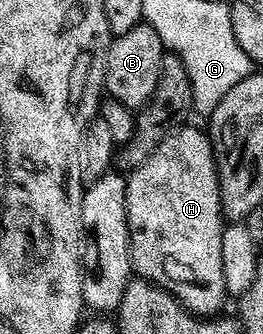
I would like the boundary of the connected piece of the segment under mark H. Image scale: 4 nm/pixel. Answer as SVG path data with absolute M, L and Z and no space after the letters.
M177 127L158 142L155 150L148 155L137 168L131 169L127 173L126 179L126 222L130 230L130 254L132 255L132 271L141 280L151 280L159 288L164 288L170 295L176 297L181 304L190 312L195 312L198 316L205 318L221 311L220 303L226 300L224 290L224 279L222 278L222 230L226 223L226 217L222 210L222 198L220 197L220 183L218 182L218 170L216 169L216 159L212 143L208 141L207 131L200 128Z

